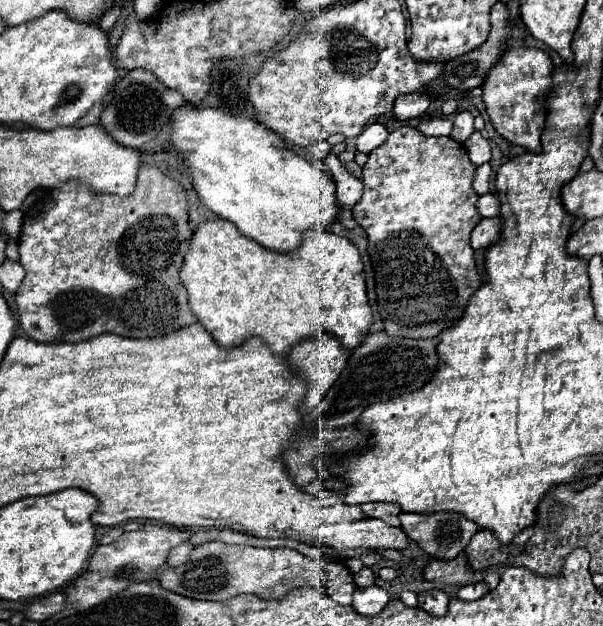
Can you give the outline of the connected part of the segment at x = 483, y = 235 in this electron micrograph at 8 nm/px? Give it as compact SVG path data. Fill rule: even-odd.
M484 218L474 230L472 230L472 248L488 248L496 242L500 242L500 234L502 234L502 226L504 220L498 218Z

